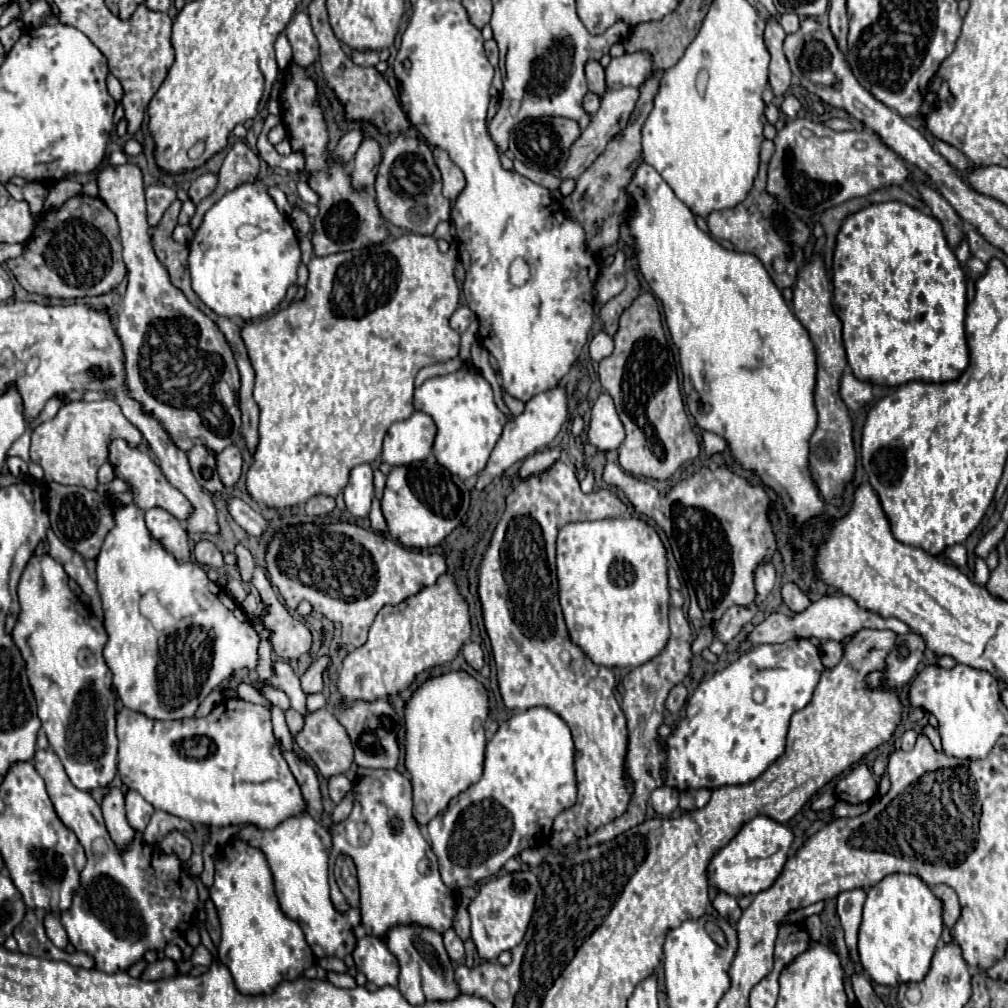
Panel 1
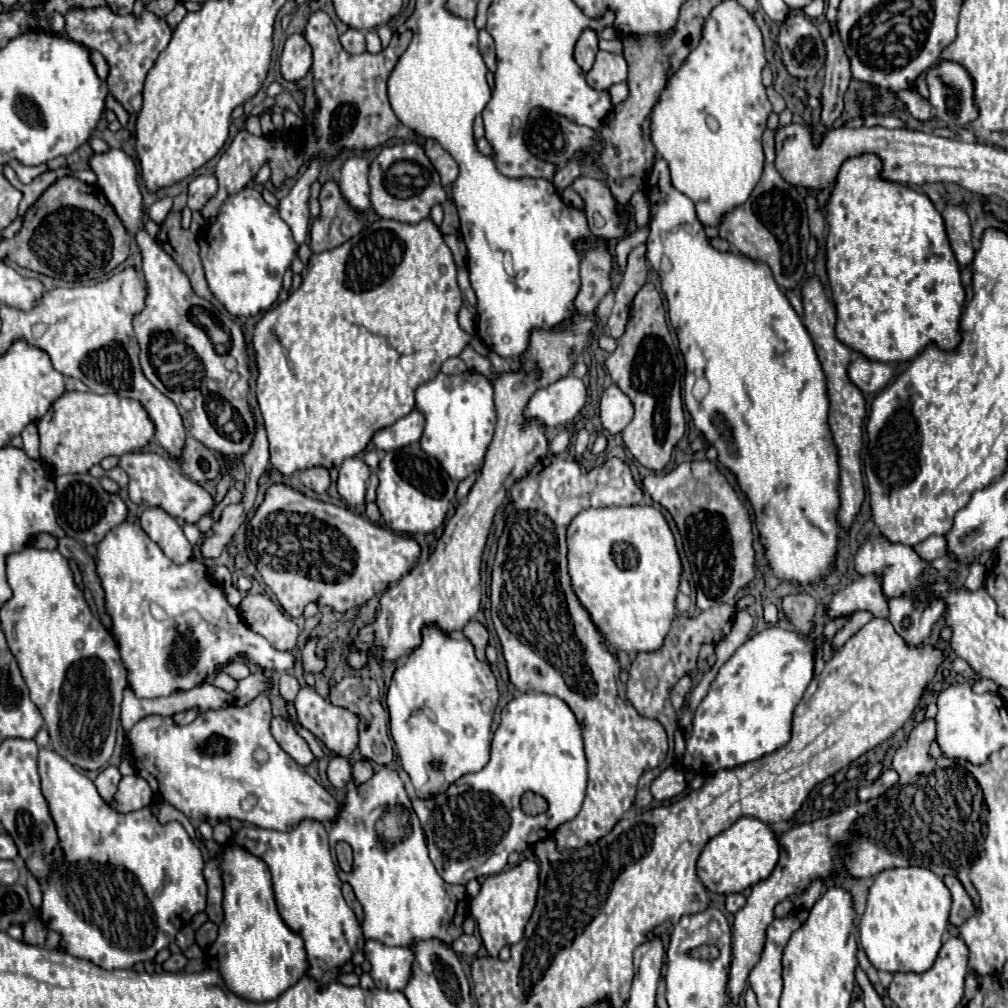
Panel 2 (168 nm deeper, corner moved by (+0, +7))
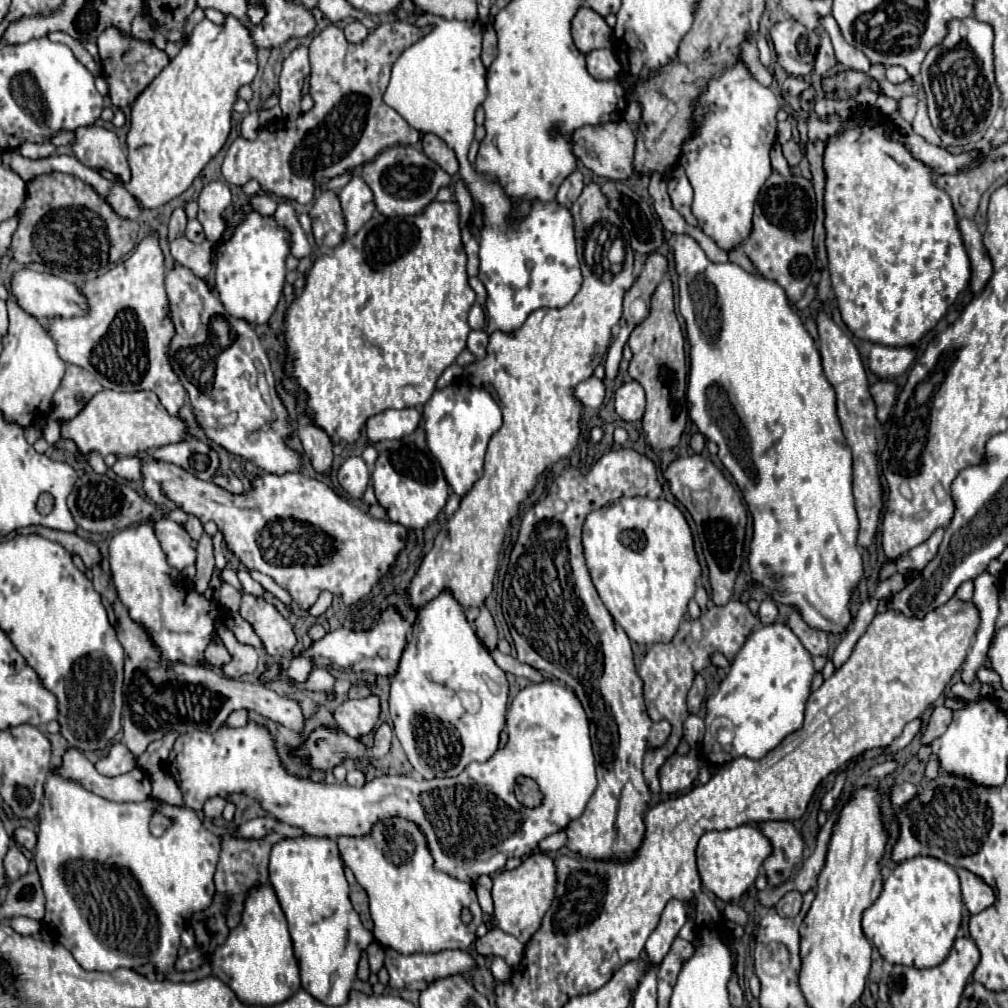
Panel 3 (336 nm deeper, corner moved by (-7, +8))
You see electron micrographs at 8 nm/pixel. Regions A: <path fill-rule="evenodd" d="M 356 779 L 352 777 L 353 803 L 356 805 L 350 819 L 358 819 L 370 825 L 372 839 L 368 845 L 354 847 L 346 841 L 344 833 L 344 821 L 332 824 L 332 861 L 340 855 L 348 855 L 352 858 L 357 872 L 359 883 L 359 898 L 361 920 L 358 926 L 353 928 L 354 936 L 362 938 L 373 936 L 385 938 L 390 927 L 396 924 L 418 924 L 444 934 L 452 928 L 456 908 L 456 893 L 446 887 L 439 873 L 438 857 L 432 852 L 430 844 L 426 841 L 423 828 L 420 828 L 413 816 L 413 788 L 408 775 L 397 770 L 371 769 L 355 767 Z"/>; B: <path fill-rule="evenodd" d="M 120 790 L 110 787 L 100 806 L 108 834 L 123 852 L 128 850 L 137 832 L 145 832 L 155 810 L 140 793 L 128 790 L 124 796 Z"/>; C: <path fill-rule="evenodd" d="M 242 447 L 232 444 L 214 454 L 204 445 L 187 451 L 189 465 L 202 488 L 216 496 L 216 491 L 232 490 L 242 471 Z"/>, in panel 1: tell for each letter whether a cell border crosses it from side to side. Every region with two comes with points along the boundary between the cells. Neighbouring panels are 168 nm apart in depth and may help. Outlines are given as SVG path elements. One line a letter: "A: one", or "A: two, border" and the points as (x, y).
A: one
B: two, border (125, 796), (124, 811), (127, 822), (137, 831)
C: two, border (215, 454), (216, 470), (226, 489)

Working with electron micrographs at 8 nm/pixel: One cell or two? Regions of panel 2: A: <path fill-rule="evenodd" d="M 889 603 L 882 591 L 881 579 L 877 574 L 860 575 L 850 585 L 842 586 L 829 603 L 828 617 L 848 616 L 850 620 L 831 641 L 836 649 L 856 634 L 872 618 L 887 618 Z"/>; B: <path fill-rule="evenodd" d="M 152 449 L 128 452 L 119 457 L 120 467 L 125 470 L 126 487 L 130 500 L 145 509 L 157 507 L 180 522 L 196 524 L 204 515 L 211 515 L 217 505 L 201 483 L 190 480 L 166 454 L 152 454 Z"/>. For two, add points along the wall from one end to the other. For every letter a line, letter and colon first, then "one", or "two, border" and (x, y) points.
A: two, border (850, 614), (859, 609), (867, 609), (874, 616)
B: one

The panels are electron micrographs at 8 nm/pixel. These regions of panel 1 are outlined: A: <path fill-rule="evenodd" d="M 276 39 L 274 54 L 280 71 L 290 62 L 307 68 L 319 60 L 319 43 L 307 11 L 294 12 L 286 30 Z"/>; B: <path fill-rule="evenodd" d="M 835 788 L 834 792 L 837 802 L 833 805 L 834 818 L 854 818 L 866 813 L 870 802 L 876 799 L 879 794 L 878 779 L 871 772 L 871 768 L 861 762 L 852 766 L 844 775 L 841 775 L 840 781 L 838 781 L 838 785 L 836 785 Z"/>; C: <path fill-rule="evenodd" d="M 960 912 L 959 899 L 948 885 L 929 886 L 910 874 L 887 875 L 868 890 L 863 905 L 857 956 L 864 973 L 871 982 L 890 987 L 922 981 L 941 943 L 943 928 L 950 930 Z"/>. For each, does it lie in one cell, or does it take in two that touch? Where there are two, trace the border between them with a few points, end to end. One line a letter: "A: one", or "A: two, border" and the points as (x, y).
A: two, border (285, 31), (292, 50), (291, 61)
B: two, border (837, 800), (843, 800), (850, 804), (867, 801), (869, 803)
C: two, border (931, 886), (931, 892), (941, 903), (941, 918), (945, 926)

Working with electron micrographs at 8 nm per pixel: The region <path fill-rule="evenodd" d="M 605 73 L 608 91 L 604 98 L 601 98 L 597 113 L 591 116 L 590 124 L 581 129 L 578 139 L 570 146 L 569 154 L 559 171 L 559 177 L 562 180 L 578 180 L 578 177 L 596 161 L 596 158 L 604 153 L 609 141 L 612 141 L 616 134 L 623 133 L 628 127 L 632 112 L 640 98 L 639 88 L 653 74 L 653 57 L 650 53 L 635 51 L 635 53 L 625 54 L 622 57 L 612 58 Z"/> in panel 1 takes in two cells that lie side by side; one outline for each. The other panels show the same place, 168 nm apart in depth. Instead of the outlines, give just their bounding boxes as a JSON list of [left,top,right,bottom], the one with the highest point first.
[[605,51,653,90],[559,86,639,180]]

